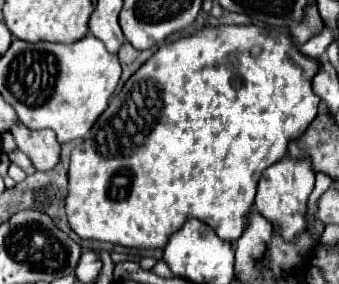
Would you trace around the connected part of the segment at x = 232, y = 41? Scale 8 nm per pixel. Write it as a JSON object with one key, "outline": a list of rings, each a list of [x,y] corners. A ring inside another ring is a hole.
{"outline":[[[217,26],[203,28],[191,36],[163,44],[123,86],[121,94],[111,98],[107,110],[97,118],[91,132],[83,138],[81,144],[73,146],[71,164],[69,164],[69,184],[65,196],[65,212],[69,226],[83,240],[111,242],[125,248],[165,248],[169,236],[179,230],[189,218],[199,218],[215,230],[215,234],[225,242],[237,242],[243,234],[247,214],[255,200],[257,182],[265,168],[279,162],[287,154],[289,140],[299,138],[307,126],[317,116],[321,98],[311,90],[311,78],[319,70],[319,62],[303,56],[299,48],[293,46],[293,40],[287,34],[269,32],[263,26]]]}

